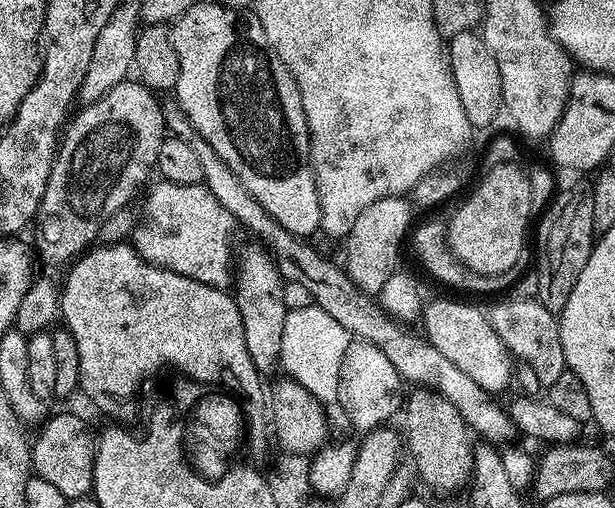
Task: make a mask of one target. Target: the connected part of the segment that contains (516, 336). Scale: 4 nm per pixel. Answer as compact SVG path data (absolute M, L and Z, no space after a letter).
M538 299L532 301L500 301L490 309L490 320L494 331L503 336L509 354L513 358L525 361L532 368L540 387L555 383L558 375L566 372L562 355L562 339L557 314L546 311L546 307Z

